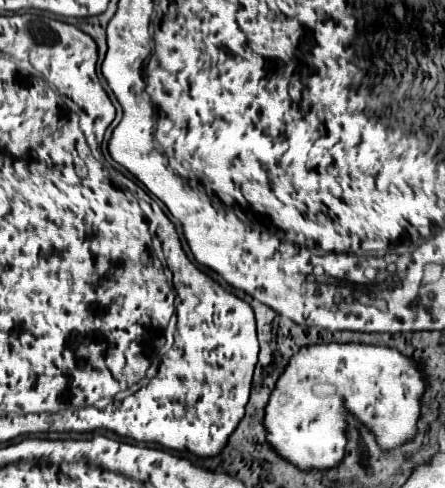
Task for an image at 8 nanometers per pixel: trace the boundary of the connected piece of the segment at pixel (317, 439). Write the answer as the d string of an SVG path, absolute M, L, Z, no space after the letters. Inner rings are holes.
M321 344L301 348L285 372L281 374L271 400L265 408L265 428L269 428L267 442L289 462L301 470L309 468L333 468L341 462L345 452L345 424L347 416L355 416L361 424L369 426L379 440L379 446L391 450L411 436L415 436L415 424L419 418L419 398L425 390L425 382L411 360L401 356L393 348L367 346L367 344Z

